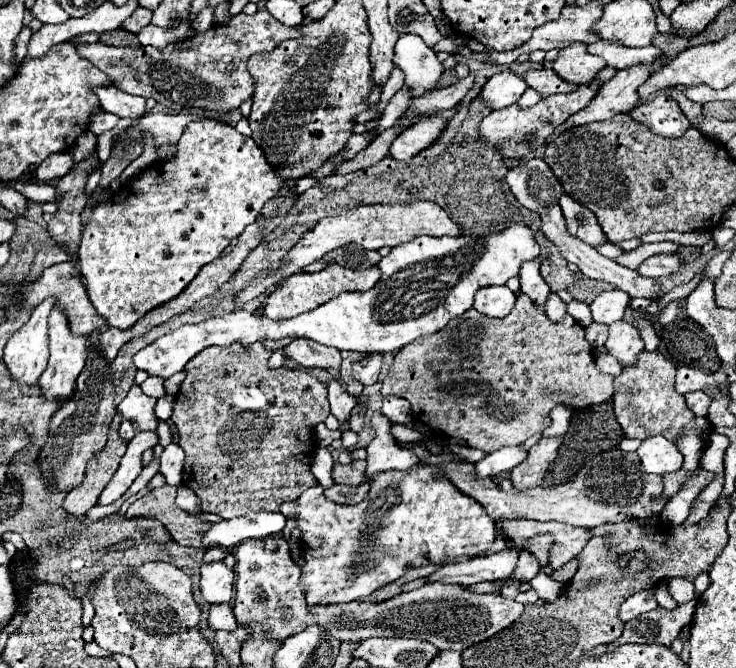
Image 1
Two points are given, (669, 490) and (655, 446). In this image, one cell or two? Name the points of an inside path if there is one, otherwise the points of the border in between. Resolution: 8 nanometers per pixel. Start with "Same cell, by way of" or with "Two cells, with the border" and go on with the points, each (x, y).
Two cells, with the border (663, 476), (667, 475), (668, 473), (673, 473), (674, 471), (679, 471), (682, 468)

